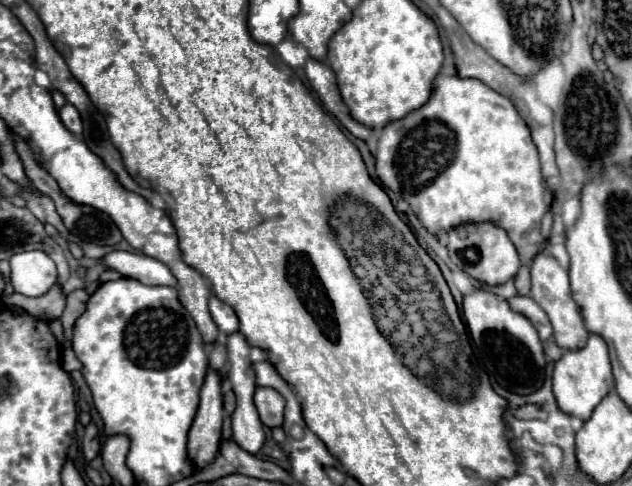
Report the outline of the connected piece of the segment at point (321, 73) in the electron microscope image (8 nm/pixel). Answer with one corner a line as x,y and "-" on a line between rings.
308,59
306,63
306,75
310,79
310,85
312,89
320,95
324,107
358,139
362,141
368,141
374,133
374,129
354,121
348,113
348,107
344,105
342,97
340,97
340,91
338,91
338,85
336,85
336,79
334,79
334,71
330,71
330,67
326,63
320,63
320,61
314,61
314,59

